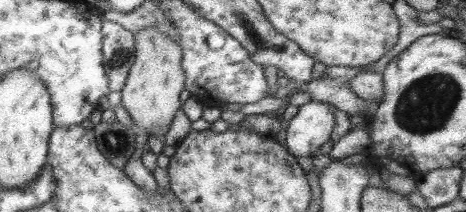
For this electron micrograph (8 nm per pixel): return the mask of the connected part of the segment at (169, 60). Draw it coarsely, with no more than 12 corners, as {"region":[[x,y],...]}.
{"region":[[156,27],[133,34],[121,102],[146,136],[179,108],[182,50]]}

